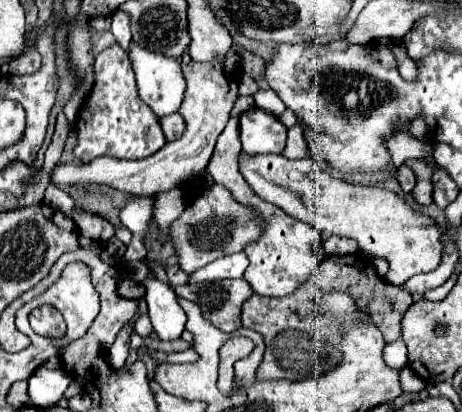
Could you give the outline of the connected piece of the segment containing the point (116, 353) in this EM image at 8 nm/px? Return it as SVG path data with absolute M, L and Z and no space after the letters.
M126 324L118 332L116 342L110 348L110 364L114 364L116 368L122 368L126 364L126 358L128 358L128 352L130 352L130 336L132 336L132 332L134 332L134 324Z

